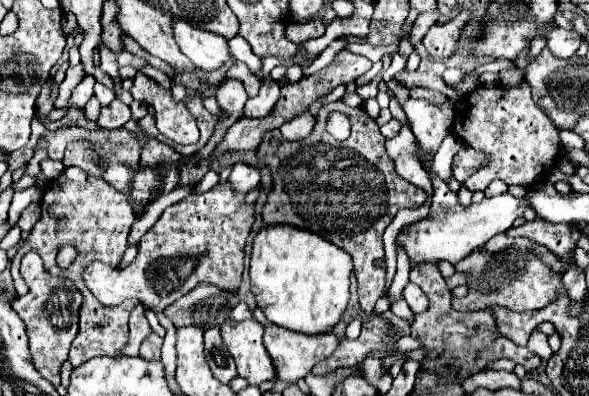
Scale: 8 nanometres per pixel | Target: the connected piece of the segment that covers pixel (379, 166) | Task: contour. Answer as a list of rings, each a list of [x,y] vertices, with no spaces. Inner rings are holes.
[[[332,101],[320,109],[318,123],[304,141],[282,139],[280,129],[274,129],[264,133],[256,151],[258,161],[270,169],[274,181],[262,209],[264,223],[292,223],[346,249],[354,259],[360,307],[364,313],[372,313],[376,301],[384,295],[384,229],[398,209],[420,207],[426,199],[422,189],[398,177],[384,143],[386,137],[362,105],[352,109],[342,101]],[[330,111],[342,111],[350,117],[352,135],[348,141],[336,141],[324,129],[324,121]]]

